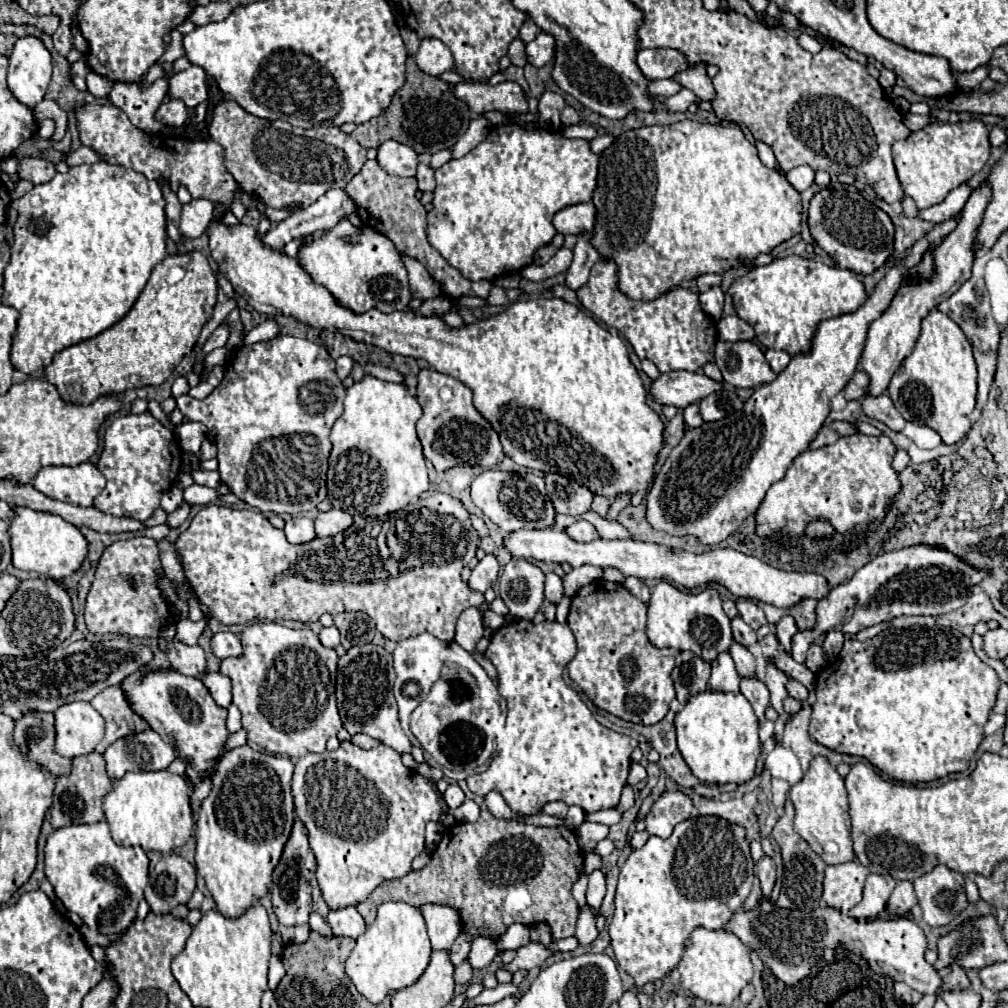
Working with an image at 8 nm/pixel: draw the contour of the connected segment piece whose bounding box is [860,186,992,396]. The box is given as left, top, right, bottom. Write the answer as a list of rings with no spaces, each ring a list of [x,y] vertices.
[[[980,186],[978,190],[972,192],[972,196],[968,198],[966,206],[964,206],[964,214],[958,220],[956,230],[944,238],[944,242],[940,244],[940,248],[936,248],[936,272],[930,280],[922,280],[922,282],[906,282],[894,296],[890,308],[872,322],[870,330],[868,330],[868,338],[866,338],[866,346],[862,352],[862,360],[860,366],[862,370],[870,376],[870,384],[868,384],[868,392],[866,396],[880,396],[882,392],[886,392],[890,378],[894,376],[894,372],[898,370],[898,366],[902,364],[902,360],[914,350],[916,340],[920,336],[920,322],[922,318],[930,312],[930,308],[936,308],[942,300],[946,300],[948,296],[952,296],[960,284],[964,284],[970,278],[970,268],[972,268],[972,260],[974,254],[970,250],[974,236],[976,236],[976,228],[982,222],[982,214],[984,208],[990,200],[990,188],[988,186]]]

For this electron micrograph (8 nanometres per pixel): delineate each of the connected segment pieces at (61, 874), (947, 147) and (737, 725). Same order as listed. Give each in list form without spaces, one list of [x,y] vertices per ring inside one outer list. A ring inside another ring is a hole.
[[[106,820],[96,822],[96,824],[72,824],[72,826],[54,830],[46,840],[44,856],[46,856],[46,860],[44,860],[46,878],[54,886],[56,896],[62,900],[66,910],[76,912],[90,930],[98,930],[102,934],[112,934],[112,932],[126,930],[134,922],[138,902],[142,900],[142,892],[148,884],[148,862],[150,860],[148,860],[146,852],[142,852],[142,850],[118,846],[110,836],[110,828],[108,828]]]
[[[940,122],[928,124],[922,130],[912,132],[908,138],[894,142],[892,154],[894,154],[894,166],[902,184],[902,190],[906,196],[914,198],[916,206],[930,208],[936,204],[942,204],[954,188],[966,184],[976,172],[982,170],[982,166],[990,158],[990,130],[980,122],[942,122],[948,126],[948,132],[940,128]]]
[[[708,688],[692,694],[684,708],[676,712],[674,726],[678,750],[698,780],[712,784],[744,784],[754,778],[756,760],[760,756],[758,718],[740,692]]]

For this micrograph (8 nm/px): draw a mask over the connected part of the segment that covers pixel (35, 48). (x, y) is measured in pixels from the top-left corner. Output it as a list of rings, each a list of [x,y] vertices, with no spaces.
[[[32,36],[16,40],[8,66],[8,88],[14,98],[34,110],[44,100],[50,74],[52,58],[44,44]]]

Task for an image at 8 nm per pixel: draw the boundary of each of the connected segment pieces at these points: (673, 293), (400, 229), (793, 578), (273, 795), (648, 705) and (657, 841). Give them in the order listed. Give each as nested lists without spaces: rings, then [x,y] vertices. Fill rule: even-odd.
[[[600,258],[592,266],[590,280],[576,292],[582,306],[602,318],[608,326],[616,328],[632,344],[638,358],[648,358],[660,372],[690,370],[696,372],[704,364],[714,362],[716,324],[702,310],[698,292],[676,286],[656,300],[632,300],[618,288],[618,266],[614,260]]]
[[[368,160],[364,168],[348,182],[344,188],[354,200],[356,200],[356,212],[362,218],[364,226],[376,228],[376,232],[388,236],[400,252],[404,252],[410,258],[416,258],[422,262],[430,274],[440,282],[442,292],[450,298],[458,296],[482,296],[486,298],[490,292],[490,282],[480,280],[480,282],[470,282],[466,280],[456,268],[452,268],[440,252],[428,242],[428,220],[426,220],[426,210],[416,198],[416,178],[400,178],[400,176],[390,176],[376,160]]]
[[[558,528],[510,532],[504,538],[504,548],[514,558],[534,558],[534,560],[542,560],[546,564],[568,562],[574,568],[584,566],[584,564],[592,564],[592,566],[600,566],[600,568],[612,566],[612,568],[618,568],[624,576],[636,576],[640,580],[666,578],[684,588],[694,588],[694,586],[700,586],[706,582],[718,582],[736,596],[762,600],[762,602],[768,602],[768,604],[774,604],[780,608],[792,608],[802,598],[820,600],[828,594],[828,586],[822,576],[784,572],[784,570],[768,566],[766,562],[762,562],[754,556],[744,556],[742,552],[736,552],[730,548],[720,548],[720,550],[712,550],[706,554],[692,554],[692,552],[672,550],[668,546],[648,544],[648,542],[640,542],[640,540],[602,540],[602,538],[598,538],[588,544],[582,544],[582,542],[572,540],[564,530],[558,530]]]
[[[240,746],[232,752],[226,752],[216,766],[216,774],[212,776],[212,790],[204,798],[196,820],[196,870],[214,896],[218,910],[228,918],[240,916],[246,908],[260,900],[272,884],[272,872],[280,862],[282,848],[290,838],[296,818],[290,792],[292,774],[292,760],[256,752],[250,746]]]
[[[594,580],[580,588],[570,604],[568,626],[576,638],[578,652],[568,664],[570,678],[576,686],[592,700],[594,706],[634,724],[658,724],[666,712],[670,702],[676,698],[672,684],[672,668],[674,656],[678,650],[674,648],[656,648],[644,636],[646,624],[646,604],[632,596],[622,584],[606,584],[604,580]]]
[[[698,816],[680,822],[670,838],[662,840],[658,836],[650,836],[644,848],[630,852],[618,878],[616,910],[610,922],[610,938],[620,968],[624,968],[638,986],[656,982],[664,978],[670,968],[678,966],[692,928],[724,928],[734,910],[738,910],[748,898],[754,880],[754,862],[744,834],[744,828],[720,820],[718,816]]]

